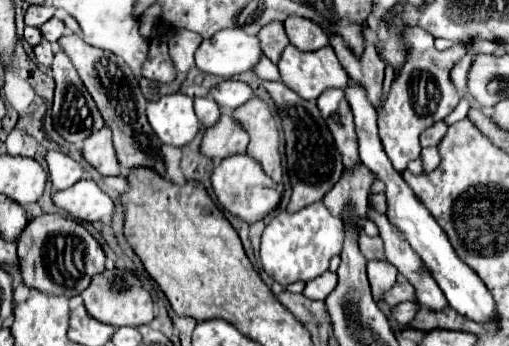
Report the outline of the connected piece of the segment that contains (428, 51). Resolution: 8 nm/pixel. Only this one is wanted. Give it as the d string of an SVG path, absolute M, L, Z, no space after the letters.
M418 26L406 28L406 40L410 40L410 60L406 60L406 64L402 66L402 76L396 76L396 80L392 82L388 100L378 112L378 130L382 146L394 170L398 172L404 172L408 162L420 156L420 132L430 128L434 122L444 120L456 108L460 96L450 80L450 70L454 62L458 62L466 54L464 44L454 44L452 48L438 52L434 48L434 38Z

